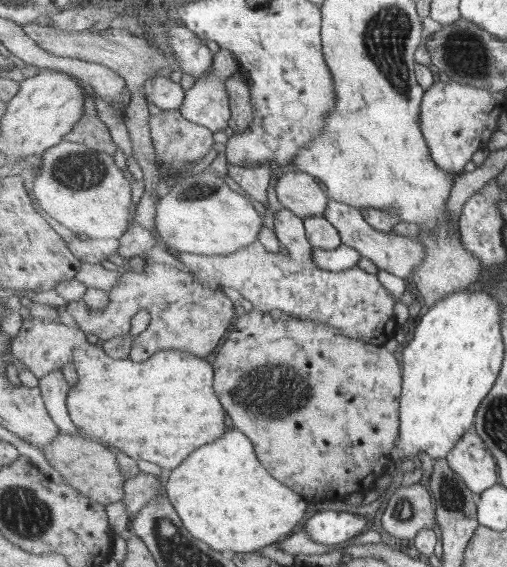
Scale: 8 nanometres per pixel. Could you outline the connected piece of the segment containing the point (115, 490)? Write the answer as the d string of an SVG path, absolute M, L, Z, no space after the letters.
M67 433L57 435L53 443L39 448L50 465L60 473L69 485L80 490L86 497L101 504L115 504L125 498L125 474L121 472L121 464L115 453L99 440L79 434L71 436Z

